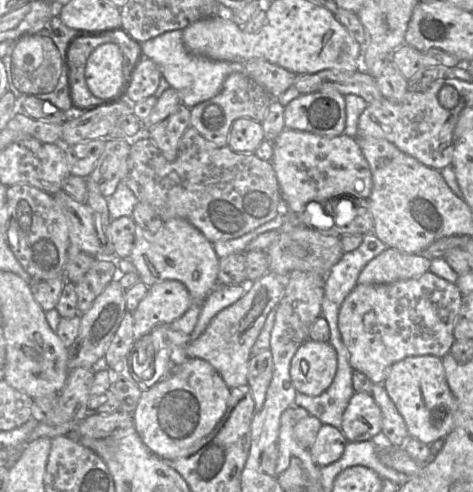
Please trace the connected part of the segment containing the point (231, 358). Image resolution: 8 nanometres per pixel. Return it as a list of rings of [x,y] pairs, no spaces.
[[[268,272],[248,283],[246,292],[234,304],[220,311],[208,324],[202,335],[186,347],[188,358],[201,358],[219,373],[230,388],[247,385],[251,349],[257,340],[267,315],[276,309],[284,292],[286,278]]]

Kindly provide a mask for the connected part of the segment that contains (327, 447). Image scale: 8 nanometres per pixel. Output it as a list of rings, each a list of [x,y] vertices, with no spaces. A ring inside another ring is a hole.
[[[323,424],[314,444],[308,451],[317,466],[325,467],[340,459],[346,443],[347,441],[340,429]]]

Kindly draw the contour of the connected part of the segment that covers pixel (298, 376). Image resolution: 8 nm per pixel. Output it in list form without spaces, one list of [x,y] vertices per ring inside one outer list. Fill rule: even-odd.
[[[307,339],[296,351],[290,364],[295,390],[319,396],[331,385],[337,371],[337,354],[329,342]]]

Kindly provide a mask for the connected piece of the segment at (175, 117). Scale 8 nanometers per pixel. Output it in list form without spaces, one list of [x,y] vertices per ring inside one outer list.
[[[180,103],[164,120],[145,128],[146,134],[168,161],[175,160],[178,155],[180,140],[186,129],[190,127],[190,114],[191,108]]]

